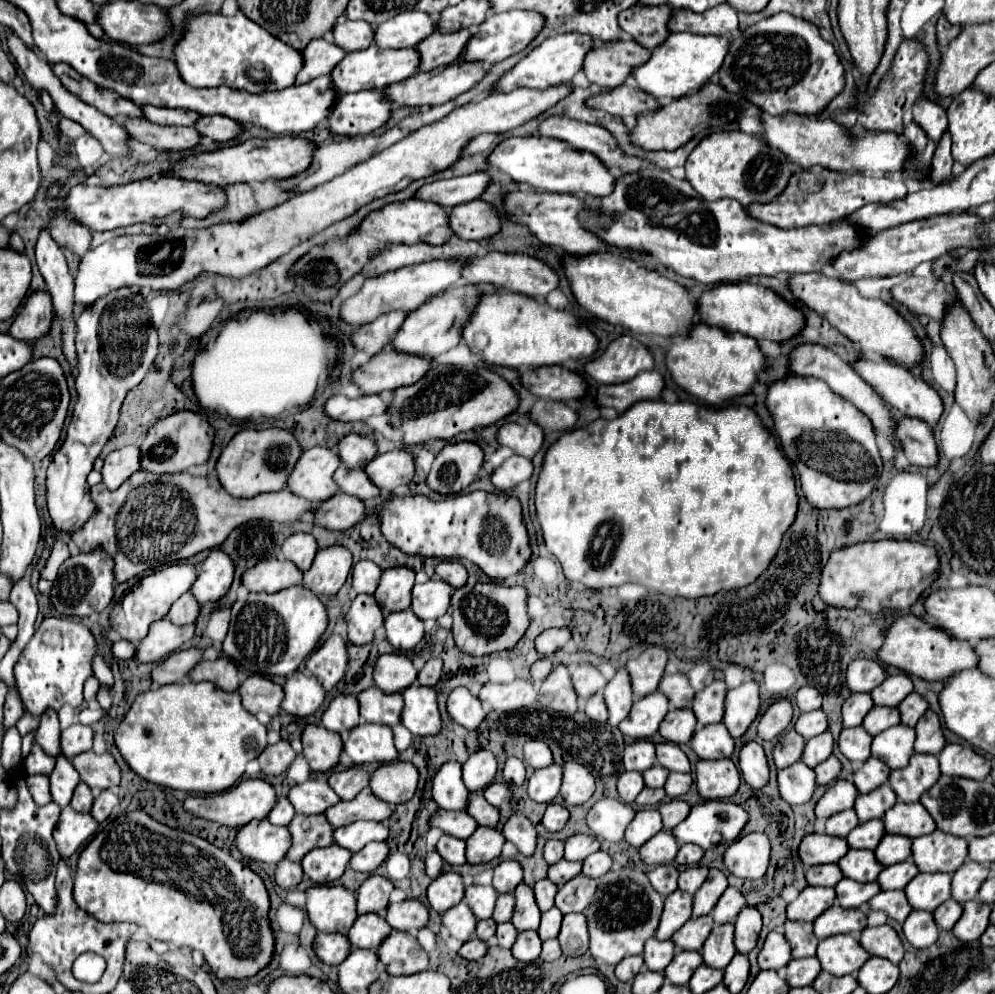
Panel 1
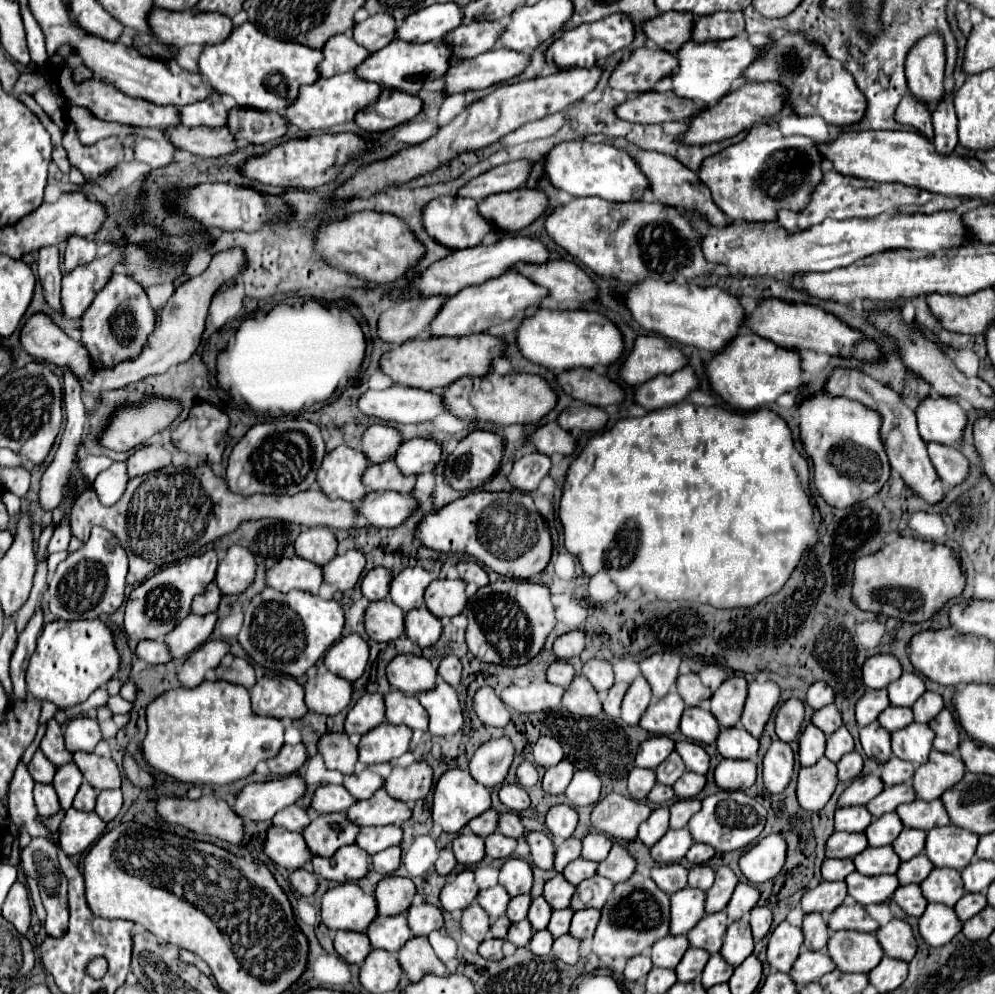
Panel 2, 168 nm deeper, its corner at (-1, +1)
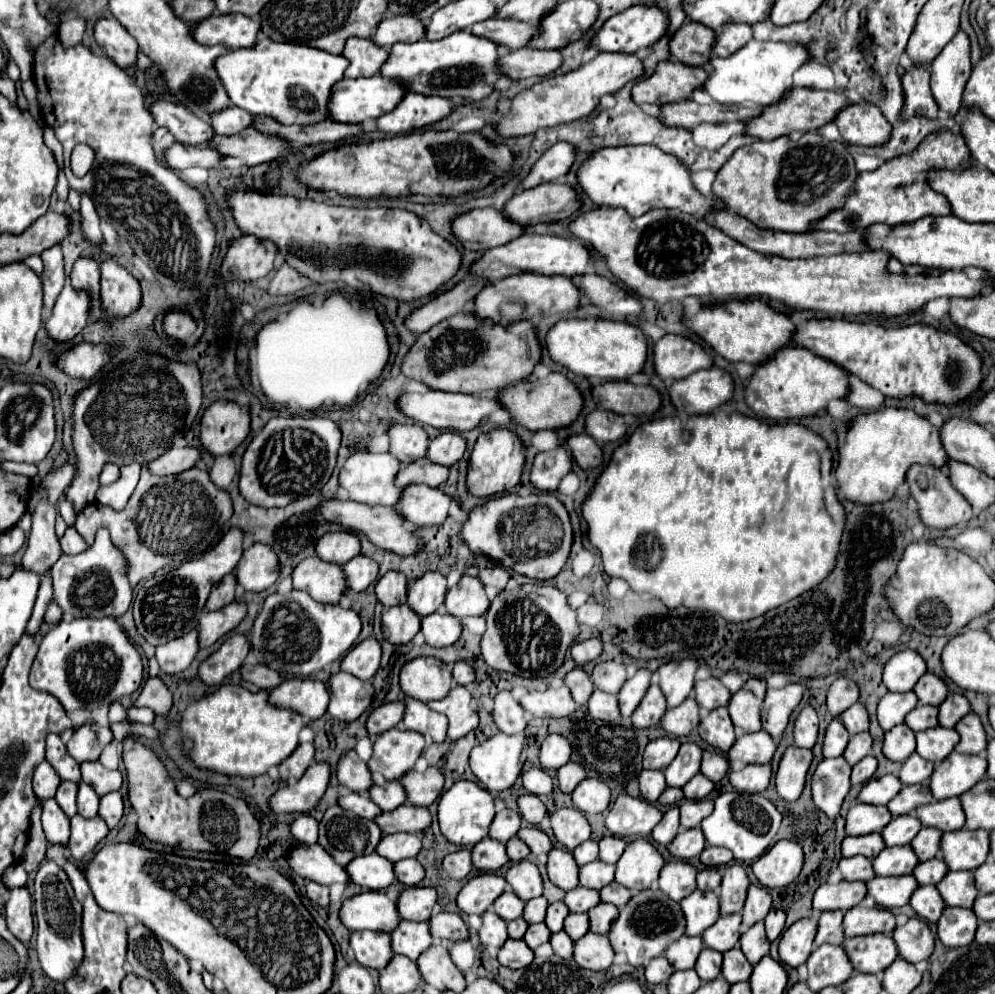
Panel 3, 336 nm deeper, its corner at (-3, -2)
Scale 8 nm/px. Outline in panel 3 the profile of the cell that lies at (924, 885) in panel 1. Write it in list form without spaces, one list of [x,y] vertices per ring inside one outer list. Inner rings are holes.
[[[949,871],[939,883],[937,891],[941,893],[947,907],[965,907],[969,909],[979,895],[973,883],[973,871]]]

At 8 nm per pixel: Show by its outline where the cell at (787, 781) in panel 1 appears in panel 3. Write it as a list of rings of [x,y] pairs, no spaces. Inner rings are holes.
[[[835,757],[835,759],[819,761],[811,777],[813,803],[829,819],[833,819],[839,813],[841,803],[849,793],[849,787],[851,787],[849,775],[851,775],[851,765],[847,765],[843,757]]]

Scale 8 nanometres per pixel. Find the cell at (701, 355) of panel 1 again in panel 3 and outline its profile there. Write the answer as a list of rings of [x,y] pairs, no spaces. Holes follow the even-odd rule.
[[[783,347],[773,353],[771,359],[755,365],[751,379],[745,383],[745,403],[765,419],[793,419],[815,415],[819,409],[825,409],[827,401],[843,399],[849,393],[849,385],[845,379],[845,369],[813,355],[807,349],[799,347]]]

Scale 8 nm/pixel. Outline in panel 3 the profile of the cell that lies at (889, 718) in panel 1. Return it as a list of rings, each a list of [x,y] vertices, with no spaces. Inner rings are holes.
[[[917,705],[911,713],[905,715],[905,725],[911,731],[923,731],[929,727],[937,727],[937,707]]]

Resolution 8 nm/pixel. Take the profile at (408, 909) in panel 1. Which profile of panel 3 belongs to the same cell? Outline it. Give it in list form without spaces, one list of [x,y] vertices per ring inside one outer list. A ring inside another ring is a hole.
[[[433,913],[429,919],[429,933],[431,937],[443,937],[451,941],[467,939],[467,927],[465,921],[457,913]]]

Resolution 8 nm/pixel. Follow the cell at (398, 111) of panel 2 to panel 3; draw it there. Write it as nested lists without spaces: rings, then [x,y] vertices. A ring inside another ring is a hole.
[[[407,93],[401,103],[391,111],[381,115],[375,125],[385,133],[409,133],[421,129],[449,115],[455,107],[453,101],[443,97],[423,97],[419,93]]]

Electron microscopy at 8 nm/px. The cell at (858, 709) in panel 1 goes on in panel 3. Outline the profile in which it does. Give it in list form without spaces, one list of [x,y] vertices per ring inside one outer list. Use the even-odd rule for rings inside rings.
[[[887,693],[885,697],[881,697],[881,701],[877,703],[877,721],[881,725],[883,731],[903,723],[903,717],[917,707],[915,701],[915,693]]]

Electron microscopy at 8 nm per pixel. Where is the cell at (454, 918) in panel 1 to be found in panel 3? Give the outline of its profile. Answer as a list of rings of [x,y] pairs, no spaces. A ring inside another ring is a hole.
[[[493,909],[485,911],[481,919],[483,925],[479,929],[479,941],[489,949],[499,949],[503,941],[507,941],[507,923],[503,923],[503,919]]]

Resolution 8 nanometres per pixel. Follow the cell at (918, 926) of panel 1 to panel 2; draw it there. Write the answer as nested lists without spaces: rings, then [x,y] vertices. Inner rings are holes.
[[[929,904],[925,914],[919,918],[919,932],[929,946],[949,944],[963,928],[955,910],[941,904]]]

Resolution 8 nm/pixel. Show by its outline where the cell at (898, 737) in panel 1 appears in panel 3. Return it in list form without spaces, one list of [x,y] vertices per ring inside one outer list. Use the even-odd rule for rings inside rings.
[[[935,727],[927,731],[917,731],[915,741],[917,741],[915,753],[919,753],[927,761],[939,763],[953,751],[955,743],[959,741],[959,735],[955,733],[955,729]]]

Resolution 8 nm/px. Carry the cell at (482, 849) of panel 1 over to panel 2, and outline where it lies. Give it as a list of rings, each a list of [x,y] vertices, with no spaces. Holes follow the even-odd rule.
[[[493,832],[485,838],[485,852],[489,858],[509,858],[517,848],[517,840],[507,838],[499,832]]]

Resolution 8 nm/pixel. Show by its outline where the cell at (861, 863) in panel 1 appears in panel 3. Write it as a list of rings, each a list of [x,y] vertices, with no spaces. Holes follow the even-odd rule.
[[[909,845],[885,847],[873,861],[875,875],[909,875],[919,863]]]

